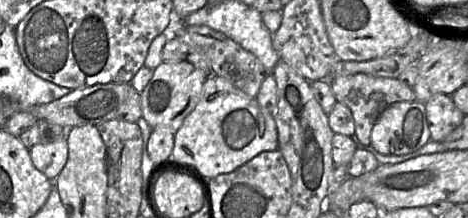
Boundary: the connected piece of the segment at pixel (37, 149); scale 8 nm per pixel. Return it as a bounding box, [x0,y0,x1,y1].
[29,138,68,180]

